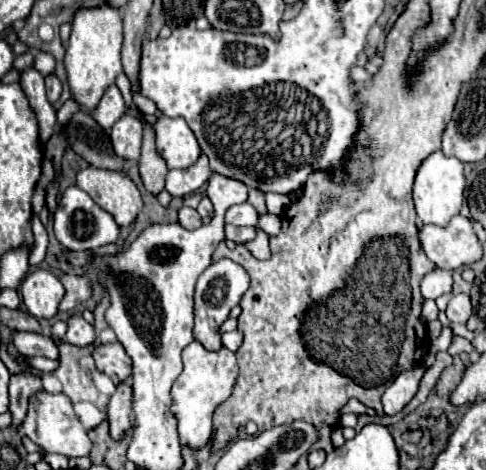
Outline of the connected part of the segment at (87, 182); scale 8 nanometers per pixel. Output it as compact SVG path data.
M89 166L77 174L77 186L107 210L119 226L131 226L143 208L137 186L123 172Z

